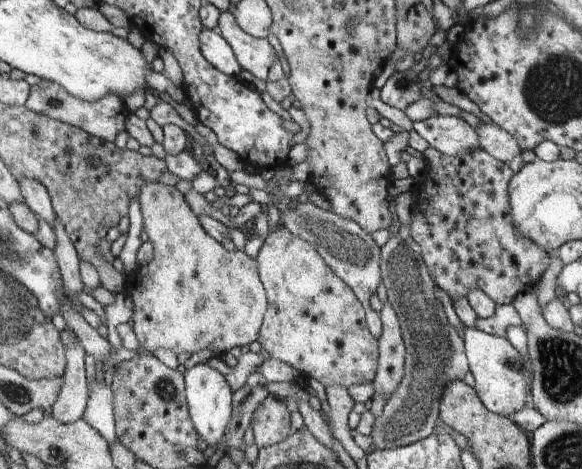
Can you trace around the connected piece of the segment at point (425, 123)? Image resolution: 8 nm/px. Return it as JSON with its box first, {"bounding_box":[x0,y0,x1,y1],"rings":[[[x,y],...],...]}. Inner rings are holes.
{"bounding_box":[413,115,480,156],"rings":[[[437,115],[413,122],[413,127],[431,147],[448,156],[458,156],[480,149],[476,129],[463,118]]]}

